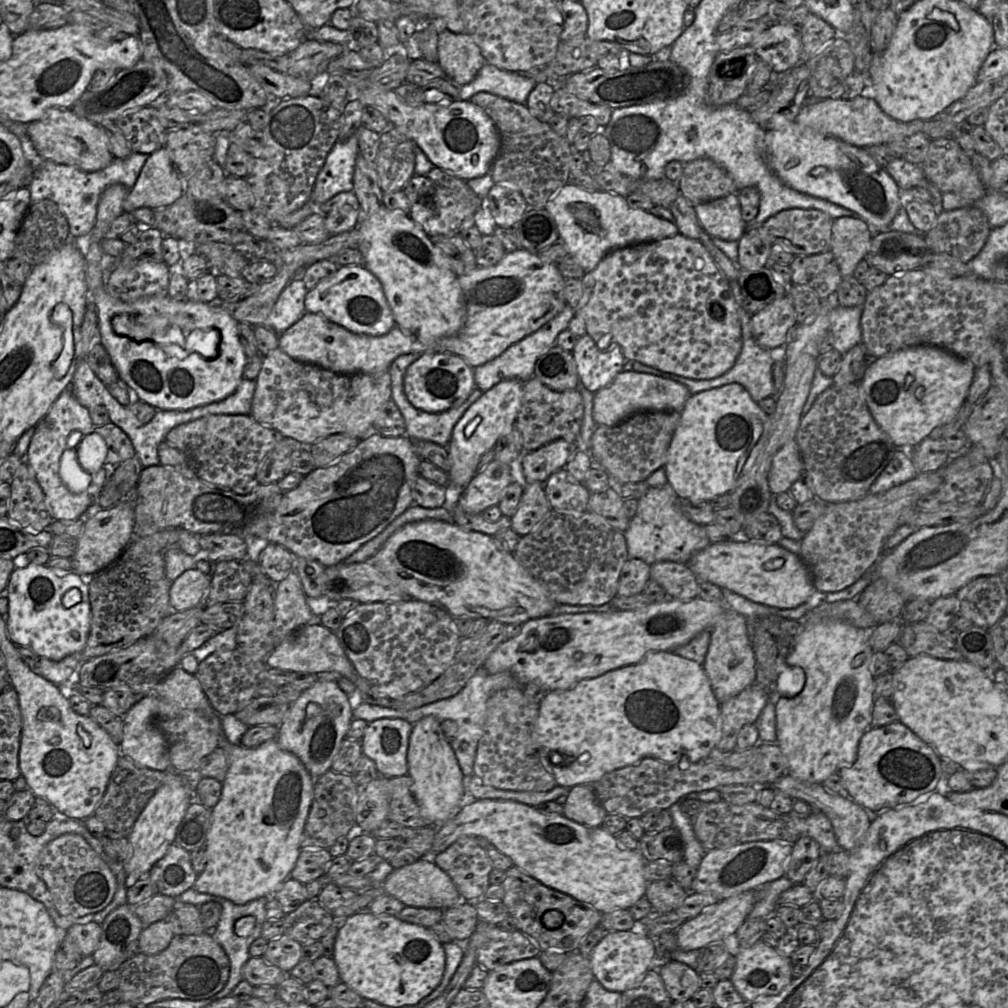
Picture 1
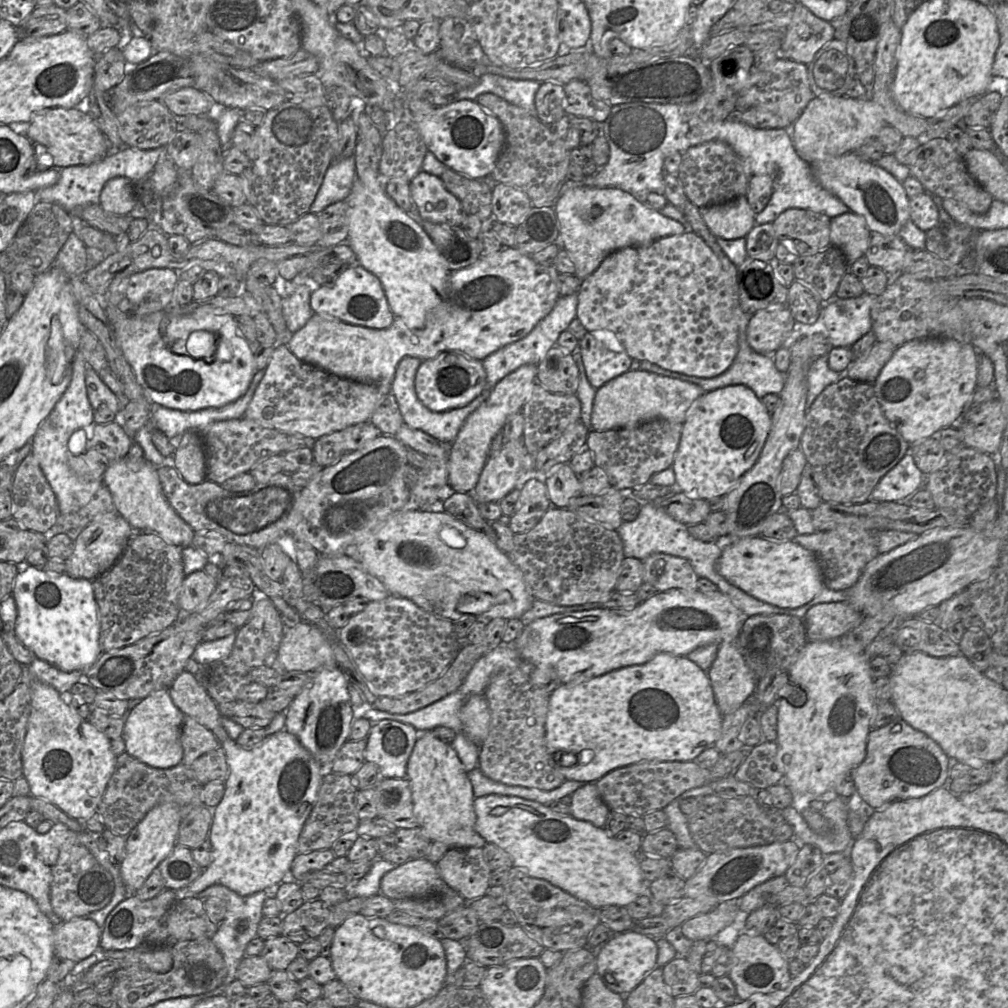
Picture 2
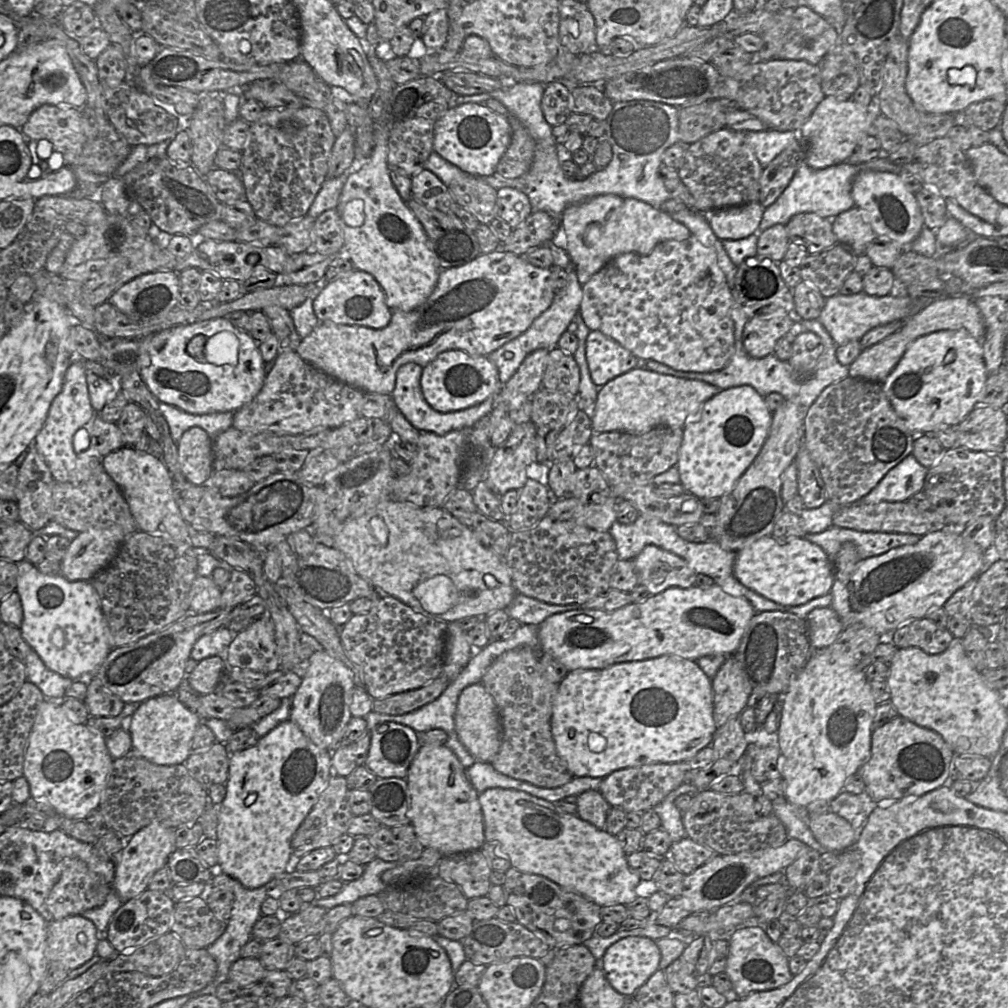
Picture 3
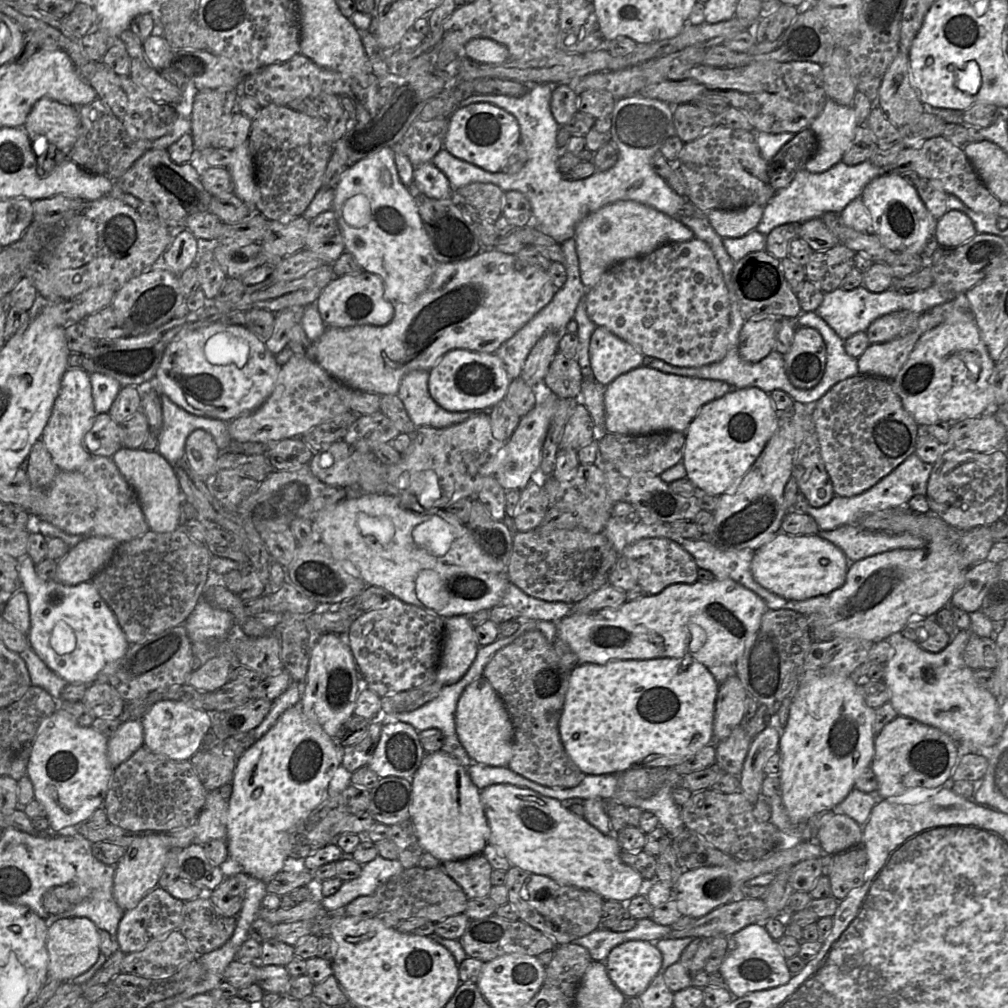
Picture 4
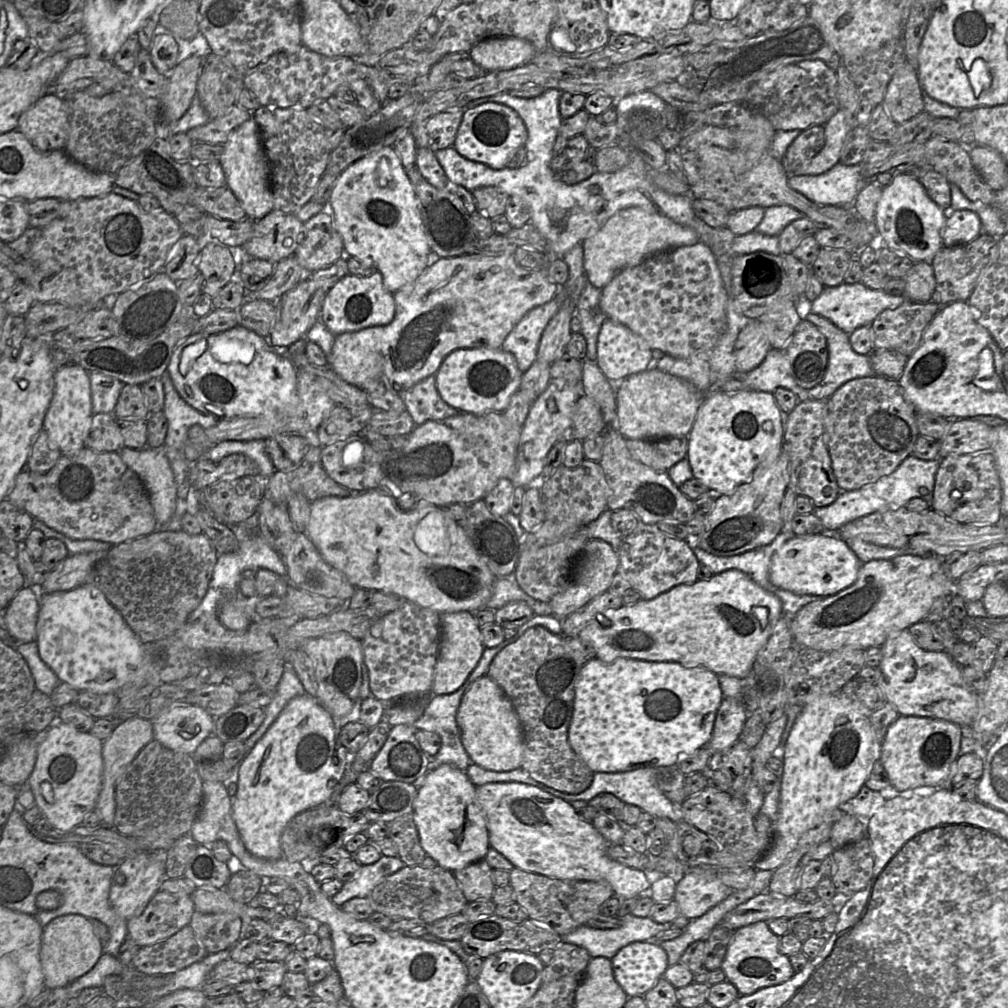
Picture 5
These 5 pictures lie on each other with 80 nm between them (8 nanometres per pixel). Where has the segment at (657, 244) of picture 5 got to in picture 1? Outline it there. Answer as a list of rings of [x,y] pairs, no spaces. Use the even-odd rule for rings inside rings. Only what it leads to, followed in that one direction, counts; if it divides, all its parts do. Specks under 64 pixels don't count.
[[[570,183],[549,199],[545,209],[556,222],[559,241],[585,273],[593,270],[605,255],[615,249],[678,234],[673,222],[654,216],[649,211],[629,207],[624,196],[602,190],[586,190]]]

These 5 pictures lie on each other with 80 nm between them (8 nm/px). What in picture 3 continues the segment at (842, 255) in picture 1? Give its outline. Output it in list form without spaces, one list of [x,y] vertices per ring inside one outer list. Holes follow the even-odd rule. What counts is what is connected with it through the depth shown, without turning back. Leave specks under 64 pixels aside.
[[[855,205],[834,217],[832,228],[838,243],[848,245],[856,256],[864,254],[875,237],[866,212]]]

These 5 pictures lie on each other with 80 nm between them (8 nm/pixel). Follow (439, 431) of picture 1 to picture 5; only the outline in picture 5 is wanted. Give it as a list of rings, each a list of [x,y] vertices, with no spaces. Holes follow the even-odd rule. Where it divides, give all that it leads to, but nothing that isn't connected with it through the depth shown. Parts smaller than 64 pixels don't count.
[[[435,375],[429,376],[403,393],[406,410],[416,426],[426,421],[438,421],[462,413],[449,406],[439,395]]]

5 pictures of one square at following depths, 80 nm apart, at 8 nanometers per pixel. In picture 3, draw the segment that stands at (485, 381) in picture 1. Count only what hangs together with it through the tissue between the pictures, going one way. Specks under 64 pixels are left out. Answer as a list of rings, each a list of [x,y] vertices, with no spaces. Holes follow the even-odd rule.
[[[573,267],[568,271],[568,285],[566,288],[555,295],[551,305],[532,322],[529,328],[518,337],[487,355],[489,361],[496,367],[499,381],[502,385],[514,375],[530,353],[538,349],[550,350],[557,346],[561,335],[565,331],[568,331],[568,325],[579,312],[583,295],[582,286],[578,281],[576,270]]]

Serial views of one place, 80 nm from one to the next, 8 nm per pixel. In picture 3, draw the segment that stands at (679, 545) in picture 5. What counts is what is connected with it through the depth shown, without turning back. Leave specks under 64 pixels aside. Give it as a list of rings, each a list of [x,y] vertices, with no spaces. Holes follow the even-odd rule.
[[[646,545],[634,558],[638,584],[644,585],[652,595],[663,592],[669,587],[690,588],[696,583],[697,573],[682,557],[656,545]]]

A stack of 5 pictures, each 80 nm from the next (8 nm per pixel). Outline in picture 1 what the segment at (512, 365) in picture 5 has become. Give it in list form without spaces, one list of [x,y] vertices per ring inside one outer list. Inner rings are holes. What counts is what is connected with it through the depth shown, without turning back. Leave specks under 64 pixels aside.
[[[426,352],[406,370],[404,393],[416,409],[438,413],[462,404],[475,388],[474,368],[460,356],[452,353]]]

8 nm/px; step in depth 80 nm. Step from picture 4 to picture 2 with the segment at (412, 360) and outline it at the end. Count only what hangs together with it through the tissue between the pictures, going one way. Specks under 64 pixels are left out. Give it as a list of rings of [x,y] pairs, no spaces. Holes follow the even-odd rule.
[[[514,247],[502,248],[479,258],[468,267],[450,271],[444,299],[429,312],[425,324],[419,329],[408,328],[398,317],[387,329],[377,330],[343,324],[314,314],[305,326],[293,333],[287,347],[300,361],[337,378],[374,384],[391,384],[396,367],[404,357],[427,360],[442,352],[461,352],[469,358],[483,361],[502,347],[524,338],[551,311],[560,297],[558,275],[554,266],[537,264],[530,255]]]

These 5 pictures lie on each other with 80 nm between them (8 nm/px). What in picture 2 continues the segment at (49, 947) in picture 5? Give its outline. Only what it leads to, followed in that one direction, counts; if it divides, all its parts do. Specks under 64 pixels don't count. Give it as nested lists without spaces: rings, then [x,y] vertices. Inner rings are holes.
[[[87,917],[74,918],[55,925],[54,956],[80,962],[100,949],[102,929]]]

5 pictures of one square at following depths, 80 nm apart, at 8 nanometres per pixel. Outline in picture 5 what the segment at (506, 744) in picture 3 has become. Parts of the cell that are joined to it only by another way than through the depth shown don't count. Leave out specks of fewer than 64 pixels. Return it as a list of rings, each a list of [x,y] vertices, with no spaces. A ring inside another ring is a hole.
[[[537,625],[497,653],[486,673],[510,700],[521,723],[524,740],[521,769],[534,780],[569,794],[585,791],[594,775],[568,741],[575,684],[584,663],[562,635]]]

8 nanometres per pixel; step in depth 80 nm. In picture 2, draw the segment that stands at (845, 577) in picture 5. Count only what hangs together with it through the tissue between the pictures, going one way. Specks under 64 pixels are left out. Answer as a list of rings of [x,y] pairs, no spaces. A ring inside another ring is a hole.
[[[720,536],[723,546],[716,570],[729,583],[754,598],[780,608],[798,608],[810,602],[824,588],[814,552],[792,540],[773,541],[762,536],[732,538]]]

